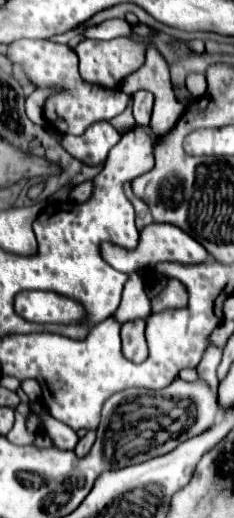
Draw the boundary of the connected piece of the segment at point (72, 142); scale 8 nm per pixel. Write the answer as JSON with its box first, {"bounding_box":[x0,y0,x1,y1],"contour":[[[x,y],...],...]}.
{"bounding_box":[62,121,120,165],"contour":[[[96,121],[80,137],[64,135],[62,147],[76,159],[88,165],[98,165],[105,162],[108,151],[118,141],[120,141],[120,134],[108,121]]]}

